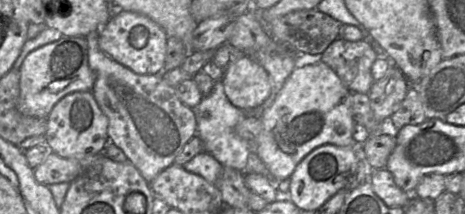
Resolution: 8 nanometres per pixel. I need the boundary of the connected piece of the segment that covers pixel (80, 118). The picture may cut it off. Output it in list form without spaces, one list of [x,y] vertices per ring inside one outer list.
[[[92,91],[70,93],[56,103],[47,117],[46,142],[54,153],[63,158],[101,156],[109,139],[108,124],[108,118]]]

